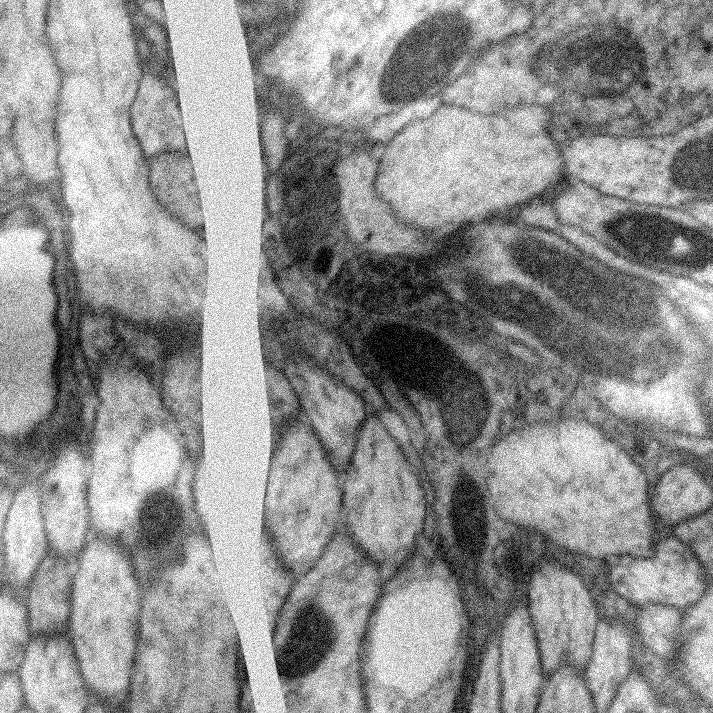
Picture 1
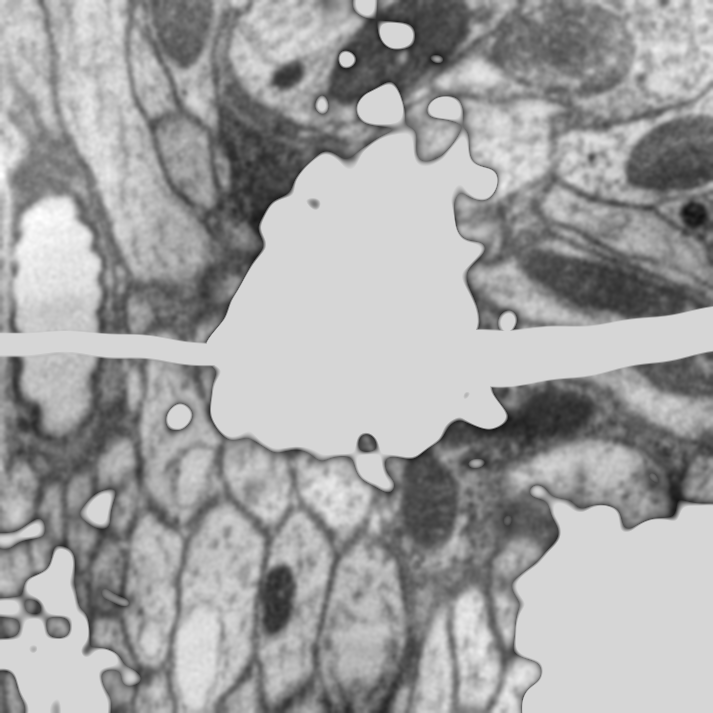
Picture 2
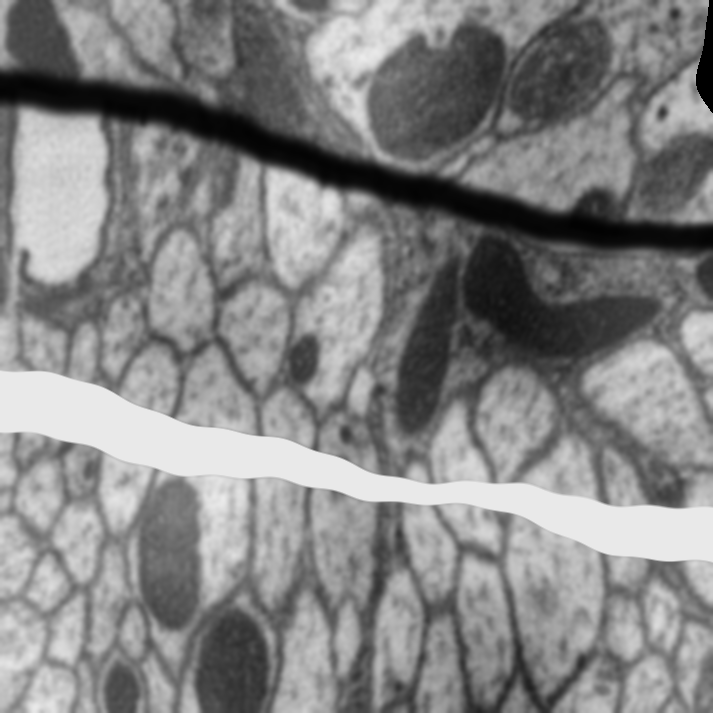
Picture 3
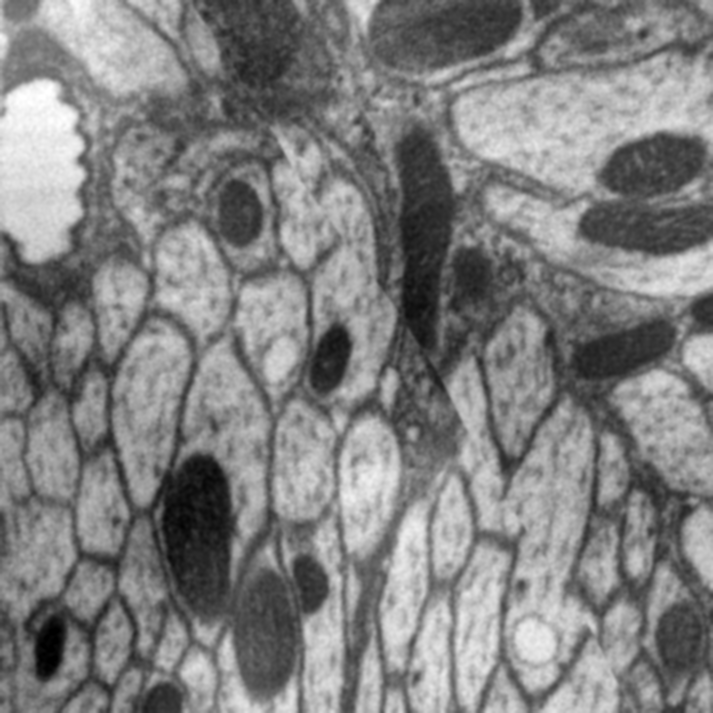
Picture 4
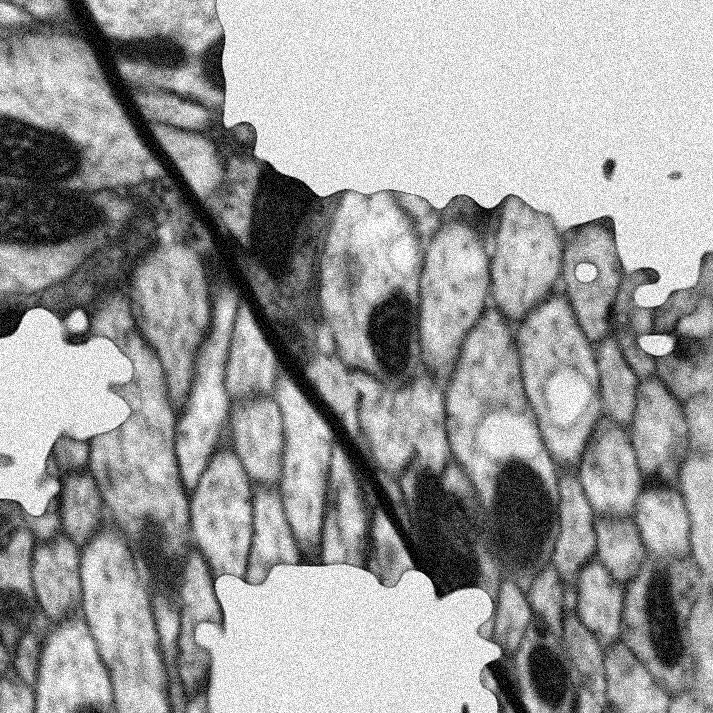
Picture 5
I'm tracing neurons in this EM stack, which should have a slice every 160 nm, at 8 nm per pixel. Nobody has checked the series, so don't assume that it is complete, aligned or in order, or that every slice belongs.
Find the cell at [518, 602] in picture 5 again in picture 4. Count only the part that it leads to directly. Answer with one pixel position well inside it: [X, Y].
[200, 673]

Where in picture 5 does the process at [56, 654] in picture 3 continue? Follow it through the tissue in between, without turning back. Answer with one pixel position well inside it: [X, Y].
[598, 601]

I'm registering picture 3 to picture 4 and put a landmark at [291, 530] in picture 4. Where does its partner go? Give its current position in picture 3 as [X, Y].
[262, 514]

